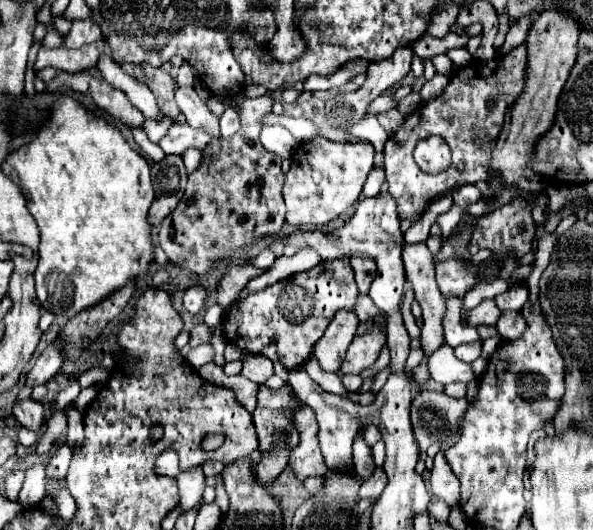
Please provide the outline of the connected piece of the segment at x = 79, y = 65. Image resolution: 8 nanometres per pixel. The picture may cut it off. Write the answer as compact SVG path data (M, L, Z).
M86 45L80 49L40 49L38 59L34 63L34 69L40 71L44 67L56 67L66 73L82 73L88 69L94 69L98 63L100 51L96 45Z

